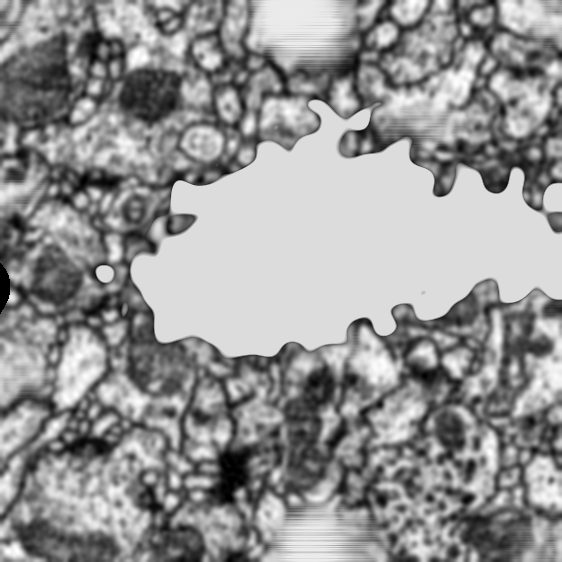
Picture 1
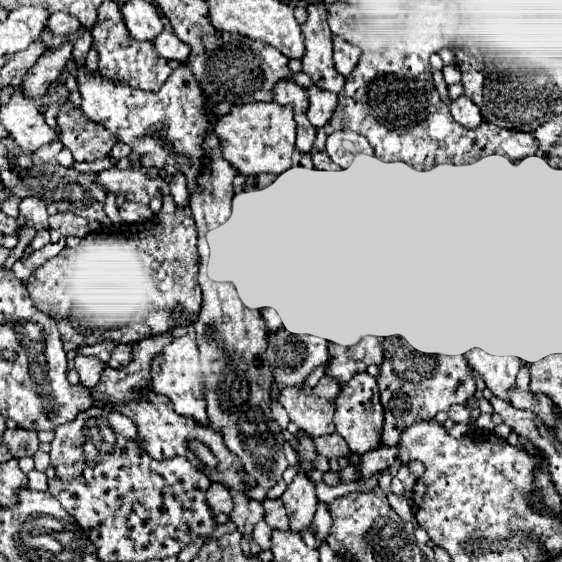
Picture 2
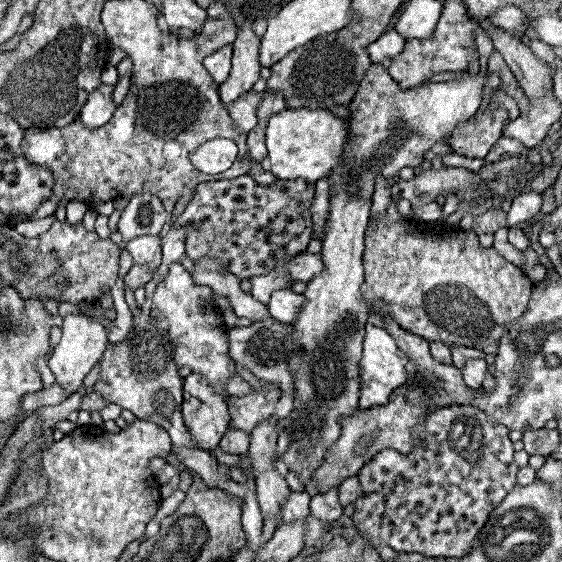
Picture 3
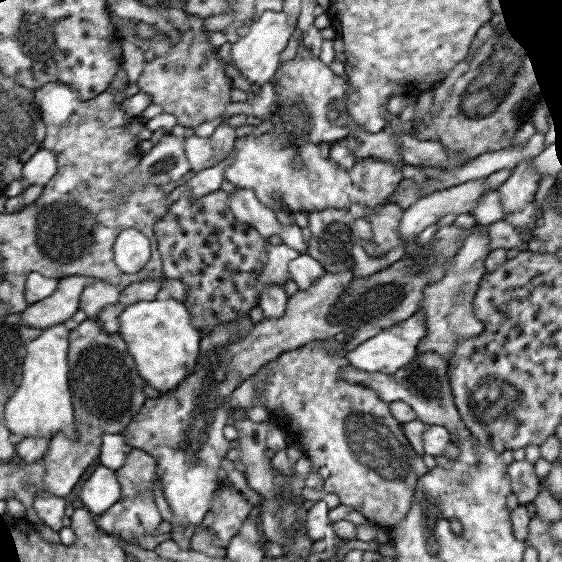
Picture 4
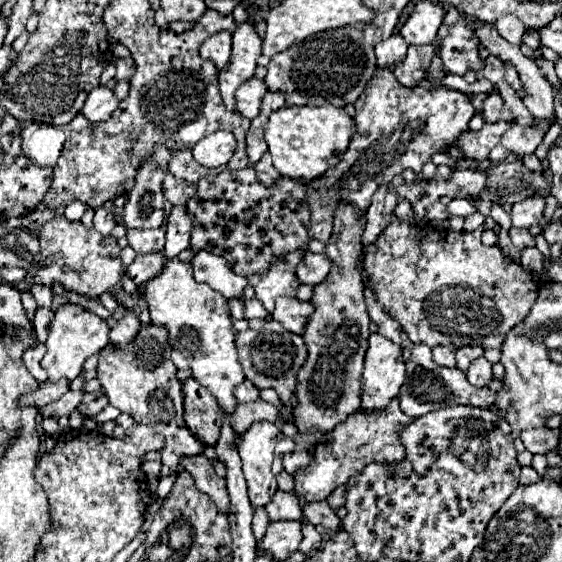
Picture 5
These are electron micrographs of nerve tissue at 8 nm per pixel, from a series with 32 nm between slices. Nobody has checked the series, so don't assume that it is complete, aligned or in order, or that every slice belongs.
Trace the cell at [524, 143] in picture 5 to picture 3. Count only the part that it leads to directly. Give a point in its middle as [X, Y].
[532, 129]

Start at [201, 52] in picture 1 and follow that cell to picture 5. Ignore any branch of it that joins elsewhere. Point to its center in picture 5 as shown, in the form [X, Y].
[219, 47]

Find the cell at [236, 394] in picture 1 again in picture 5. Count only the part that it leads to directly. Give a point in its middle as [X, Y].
[247, 392]

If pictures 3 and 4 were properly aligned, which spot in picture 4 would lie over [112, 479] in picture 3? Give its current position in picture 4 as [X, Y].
[392, 50]

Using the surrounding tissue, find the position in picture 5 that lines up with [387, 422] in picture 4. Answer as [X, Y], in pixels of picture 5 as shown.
[445, 335]

